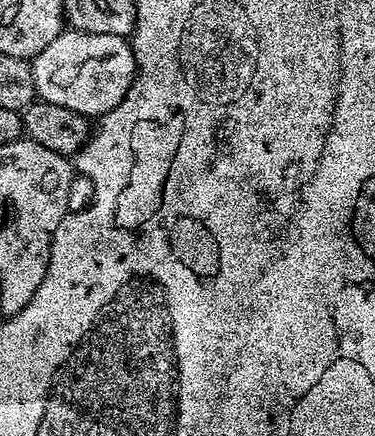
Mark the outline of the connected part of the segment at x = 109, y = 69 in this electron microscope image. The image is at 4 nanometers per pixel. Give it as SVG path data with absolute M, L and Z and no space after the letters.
M85 29L63 31L31 62L31 75L34 81L35 94L46 103L72 109L87 117L107 115L130 93L135 86L138 63L134 59L134 48L129 38L108 33L92 33Z

